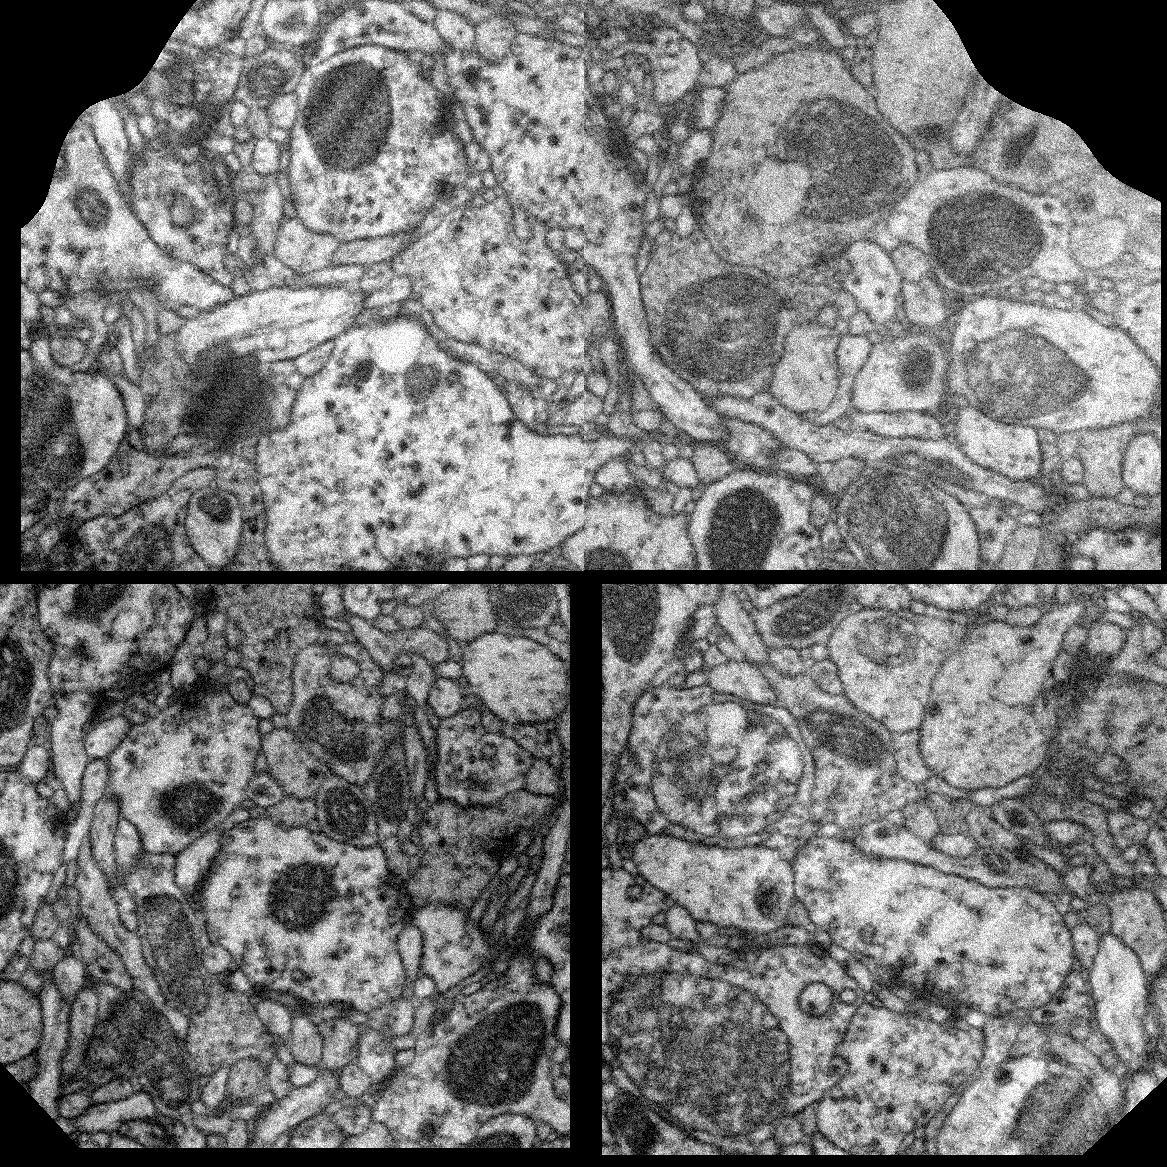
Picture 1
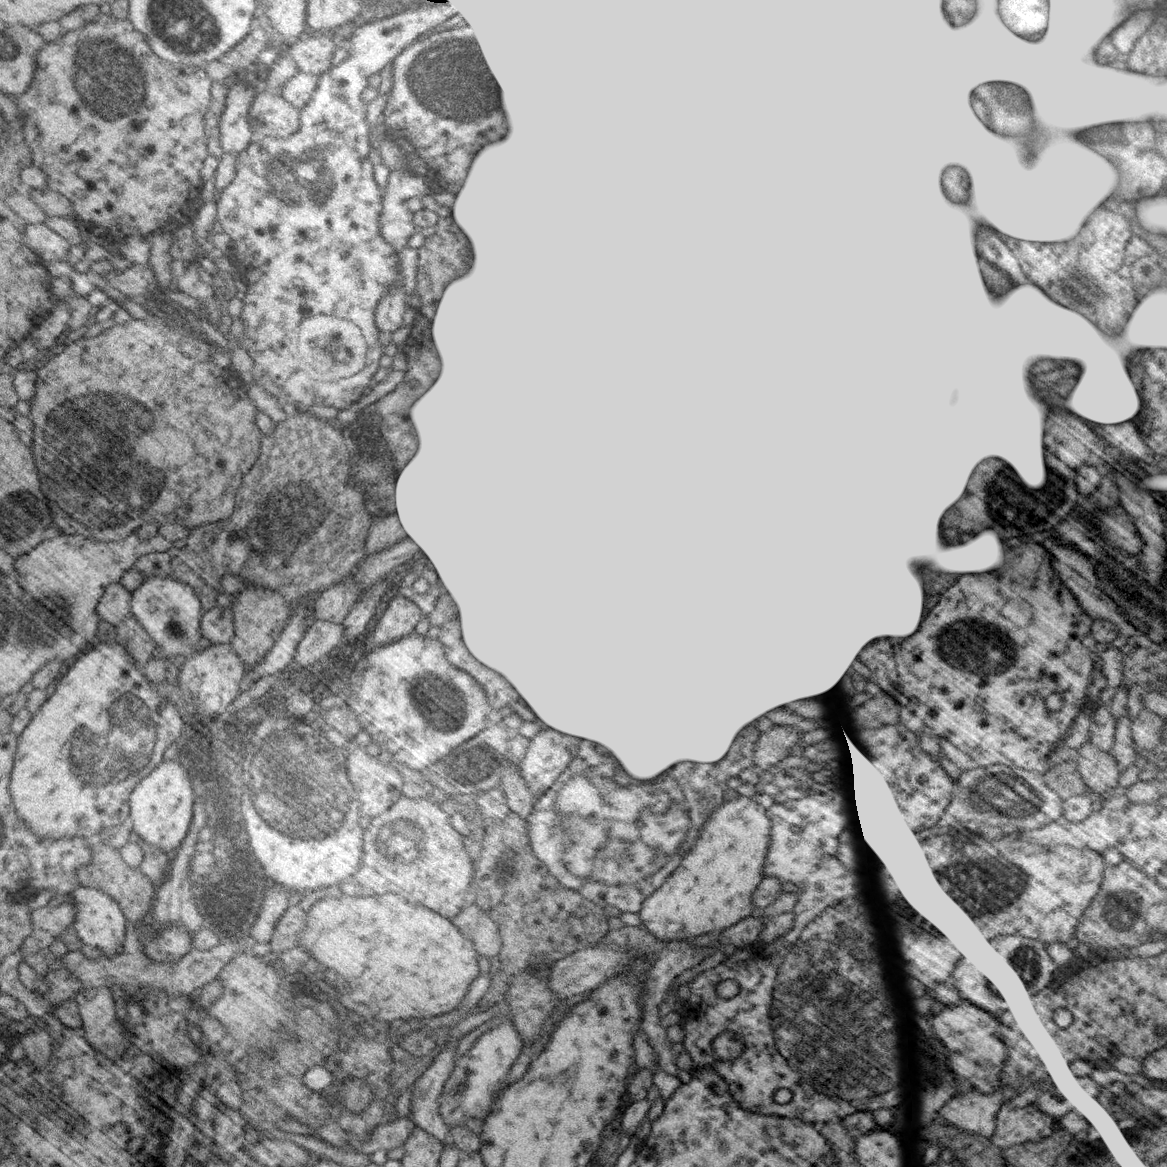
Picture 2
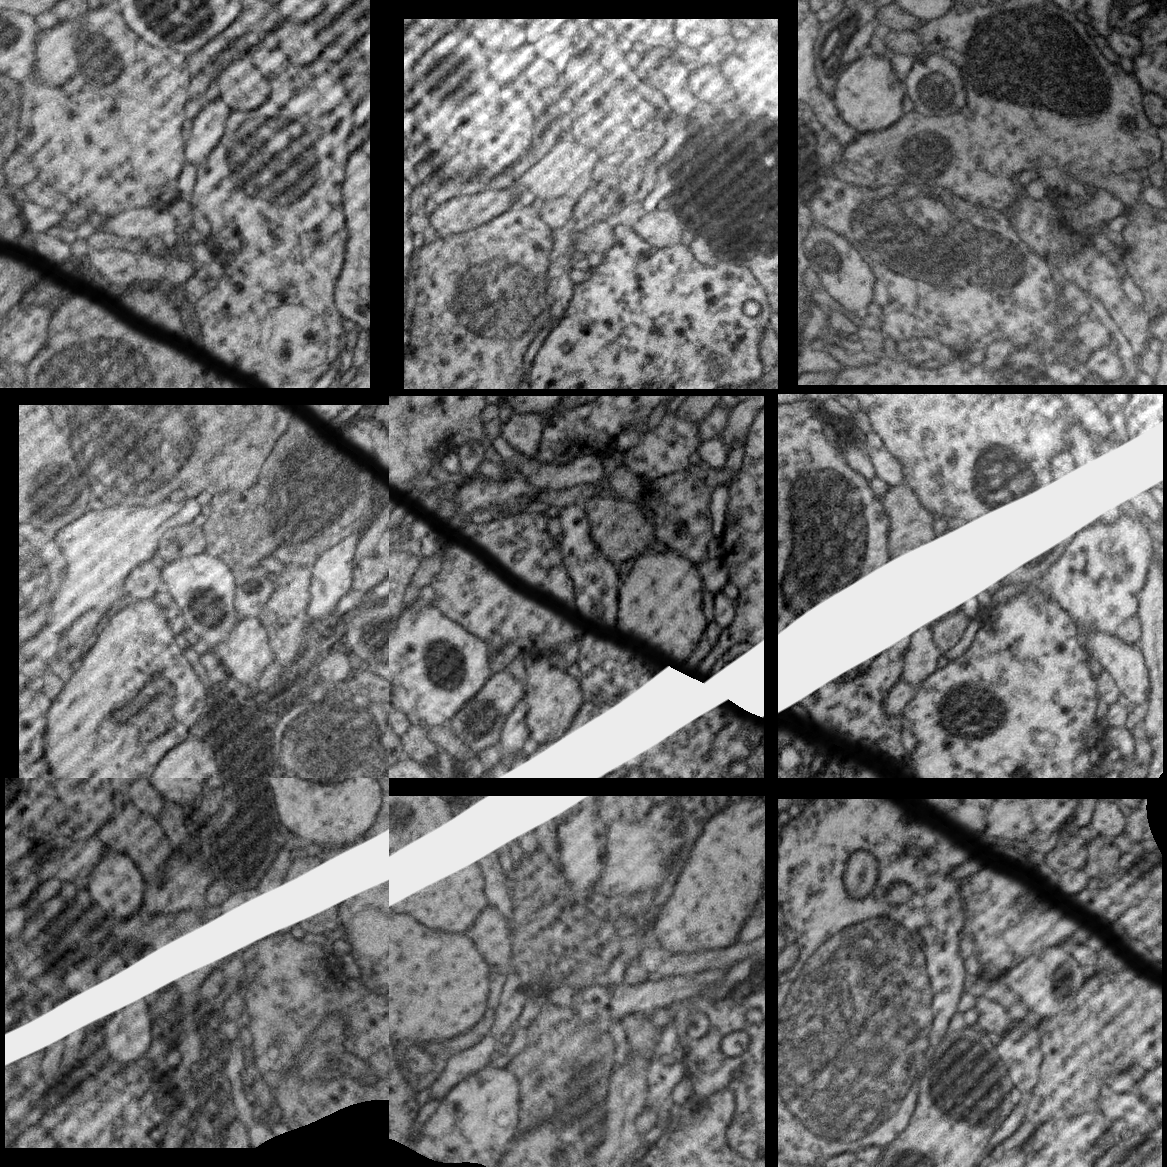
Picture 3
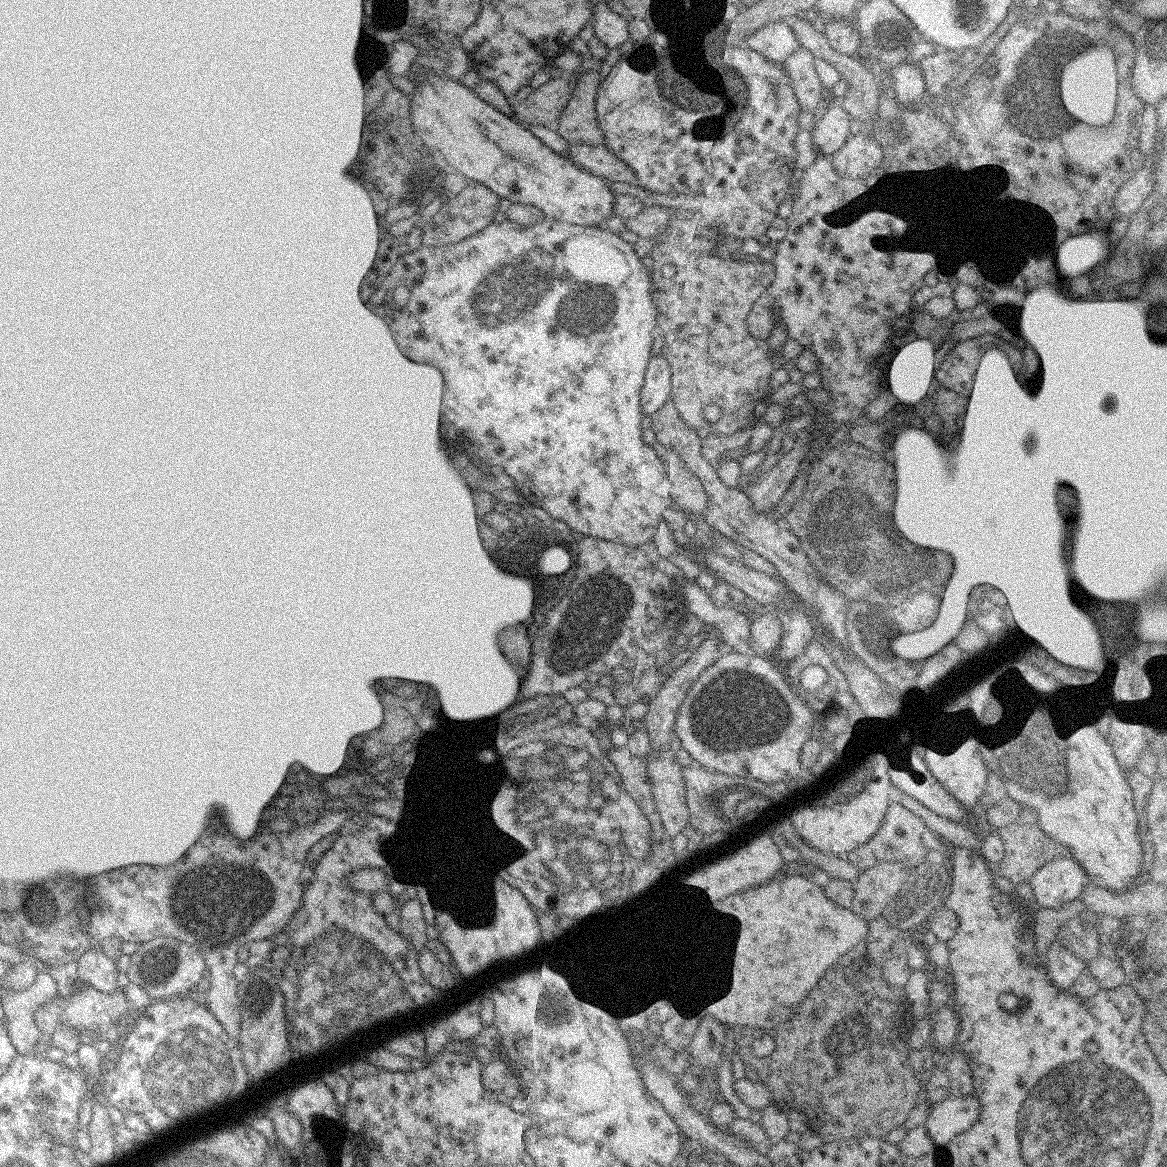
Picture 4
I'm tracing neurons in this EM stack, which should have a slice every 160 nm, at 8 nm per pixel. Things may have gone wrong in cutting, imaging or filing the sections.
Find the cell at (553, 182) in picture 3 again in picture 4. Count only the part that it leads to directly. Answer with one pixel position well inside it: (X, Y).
(576, 125)

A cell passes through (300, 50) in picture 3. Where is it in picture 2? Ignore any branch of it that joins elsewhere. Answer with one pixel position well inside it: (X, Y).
(314, 54)

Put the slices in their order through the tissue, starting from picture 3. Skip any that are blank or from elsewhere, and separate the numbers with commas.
3, 2, 1, 4

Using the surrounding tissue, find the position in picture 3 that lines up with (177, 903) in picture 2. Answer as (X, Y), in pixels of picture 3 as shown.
(187, 850)

